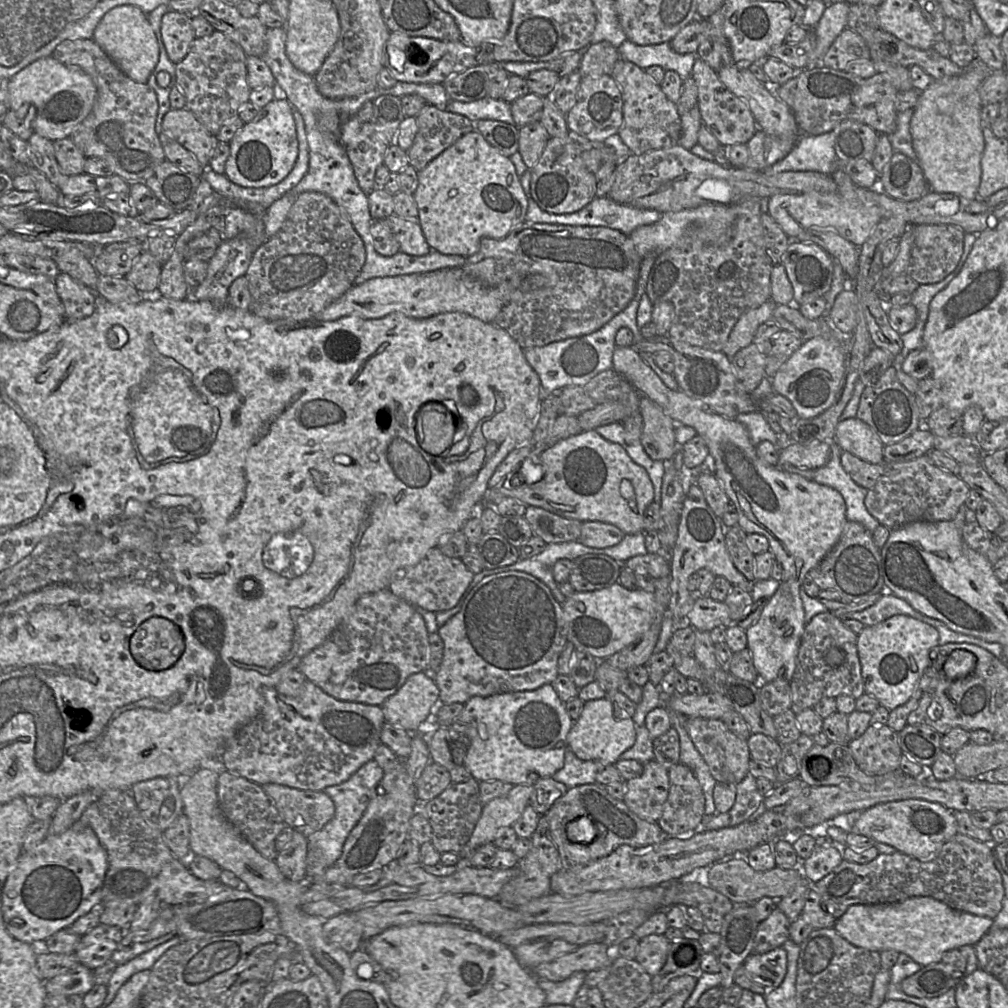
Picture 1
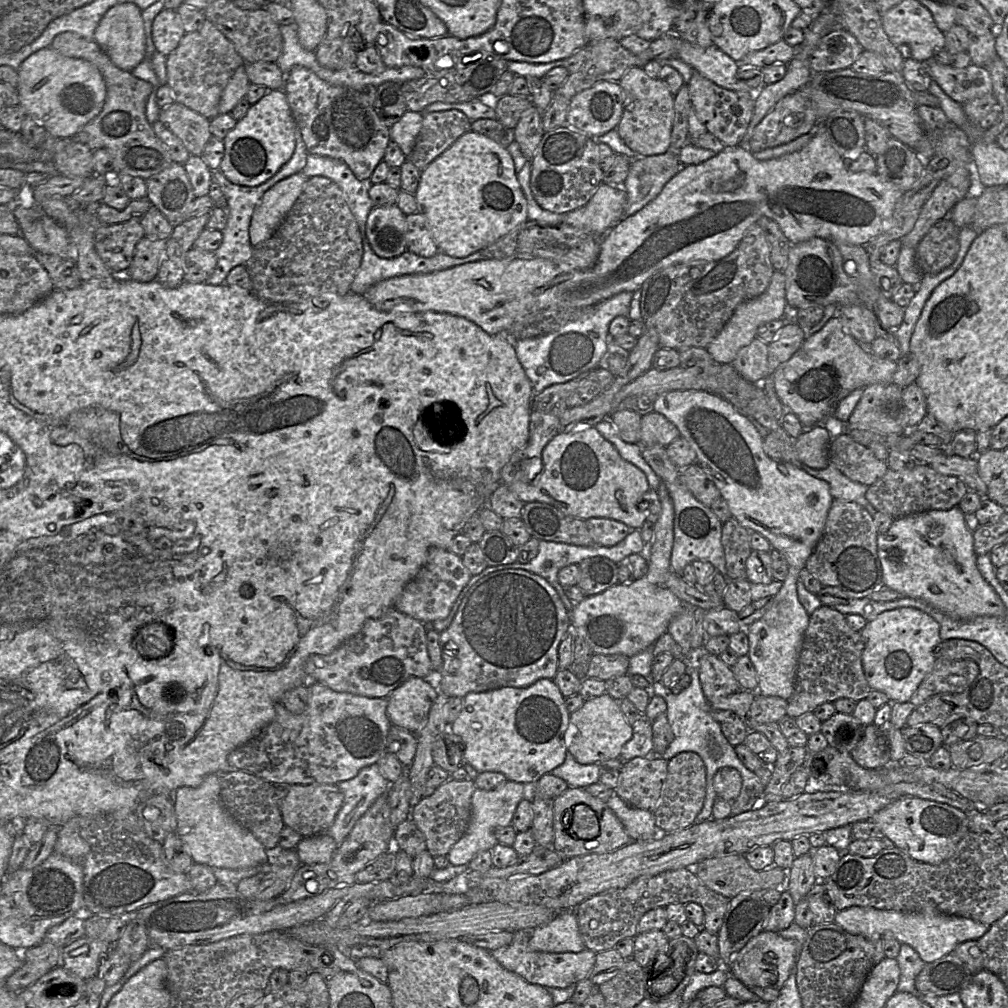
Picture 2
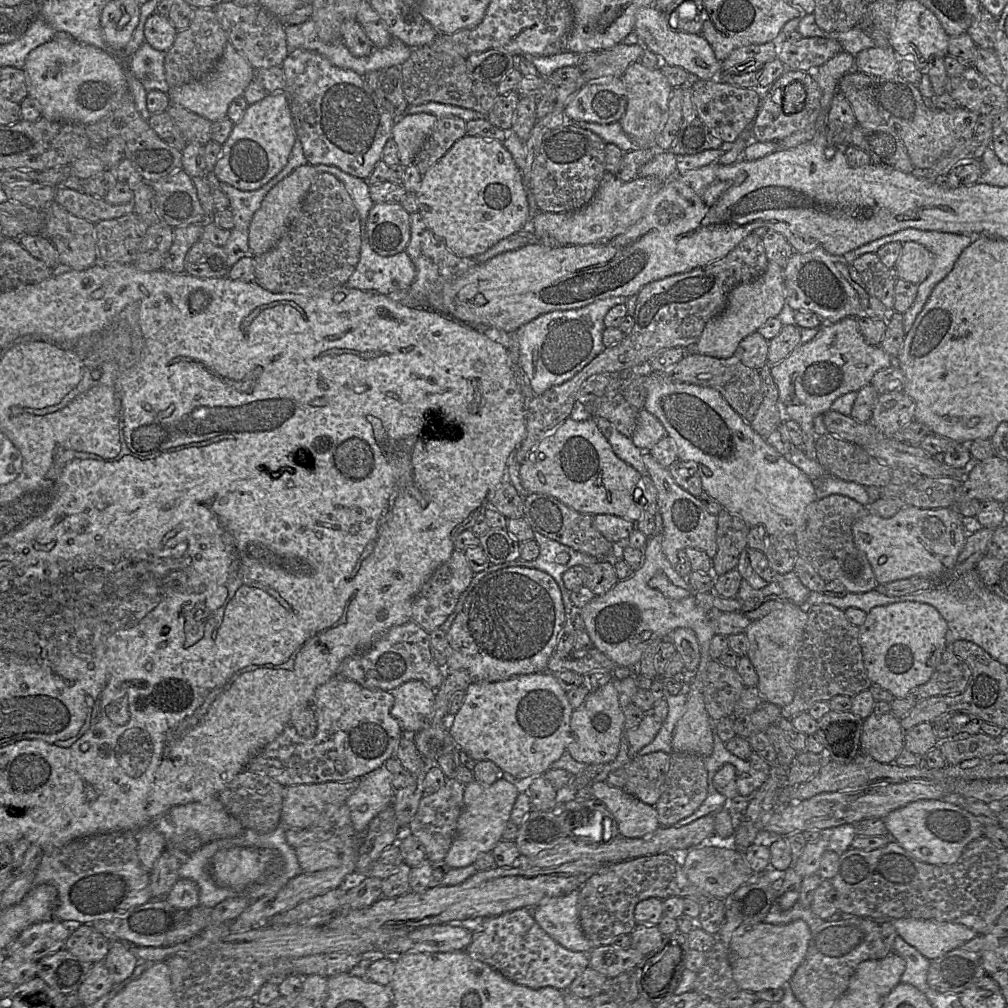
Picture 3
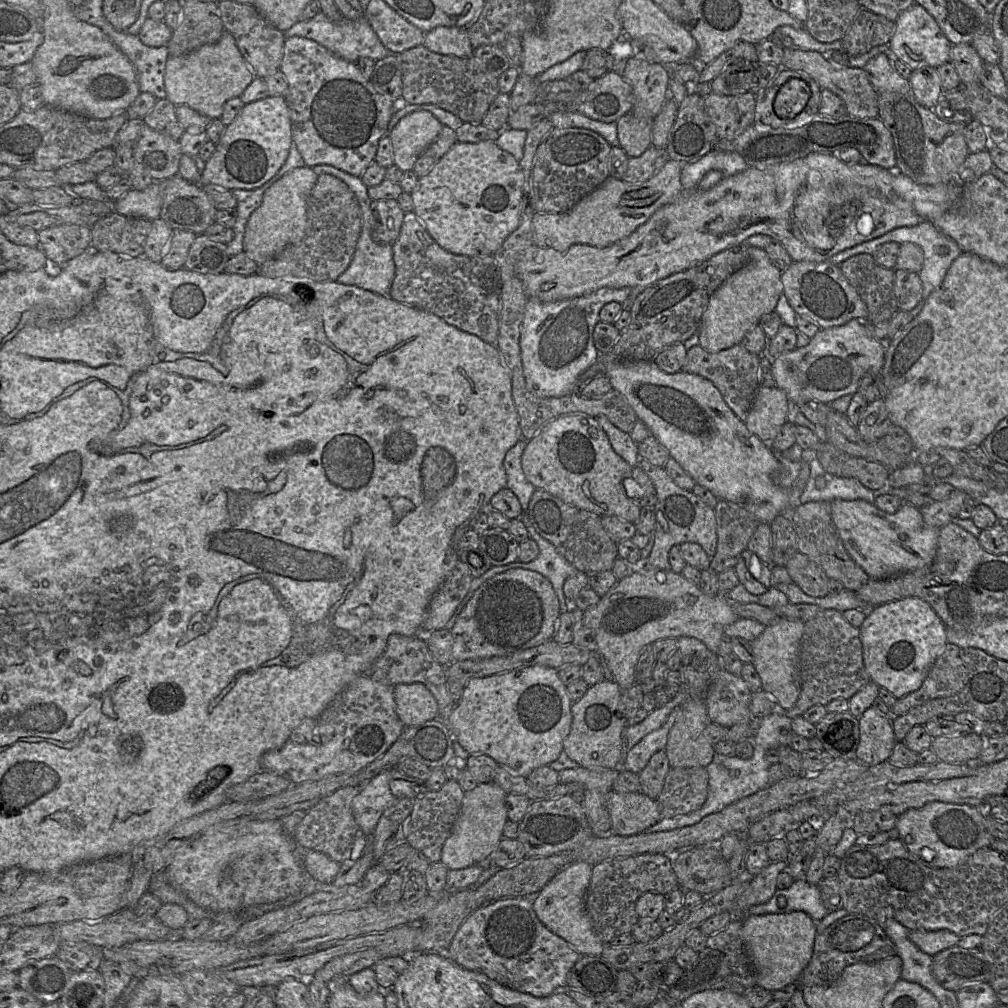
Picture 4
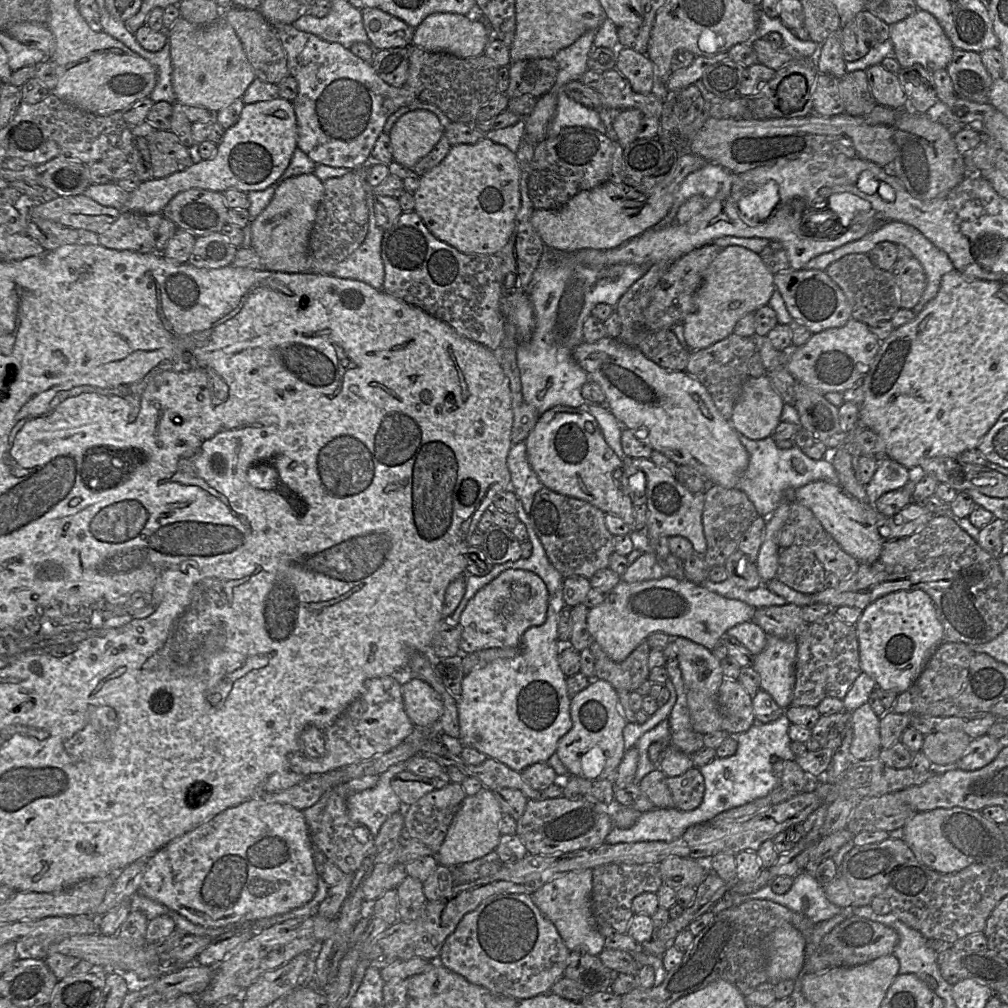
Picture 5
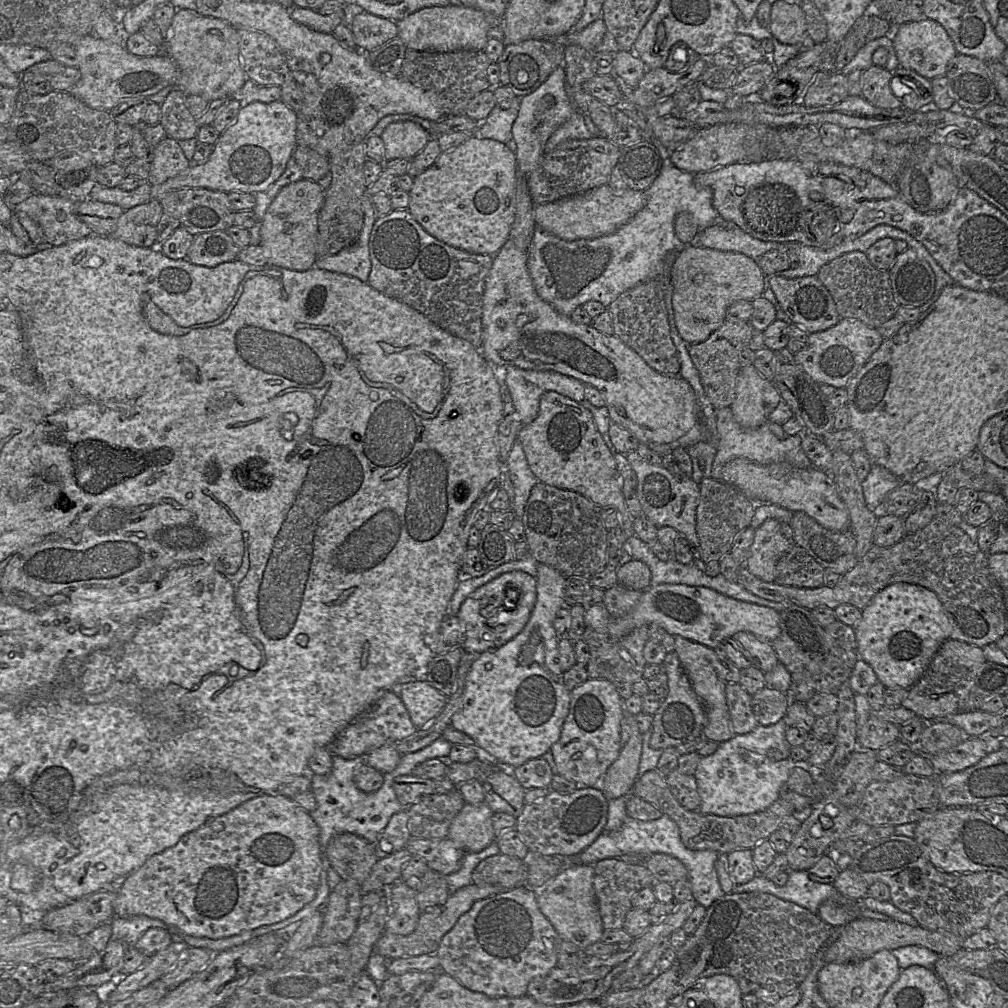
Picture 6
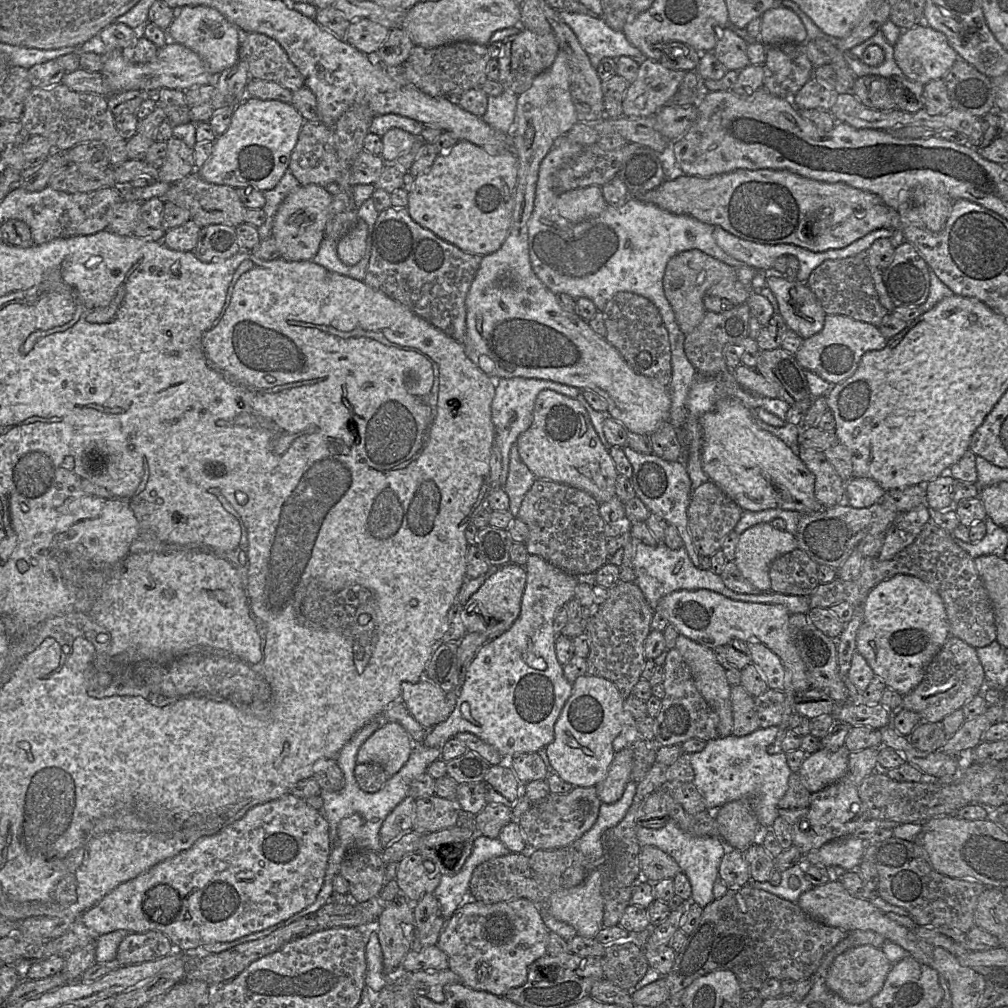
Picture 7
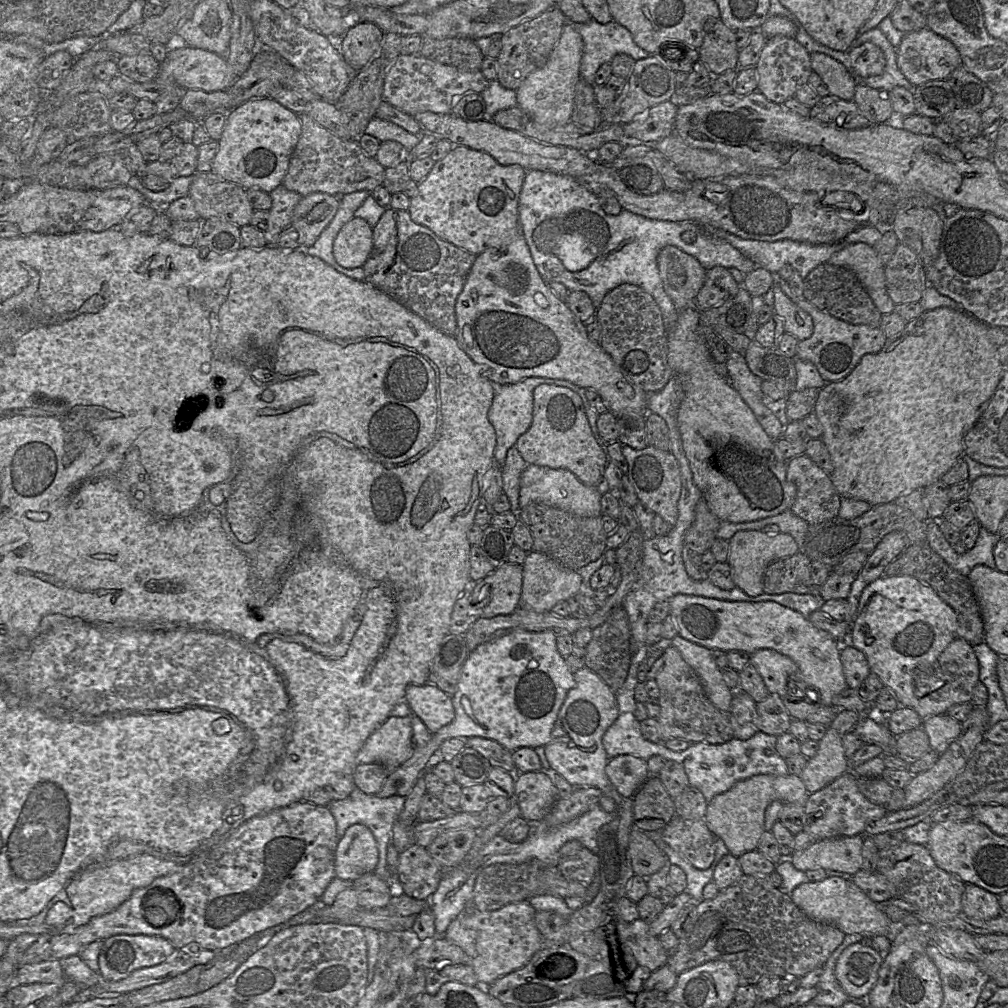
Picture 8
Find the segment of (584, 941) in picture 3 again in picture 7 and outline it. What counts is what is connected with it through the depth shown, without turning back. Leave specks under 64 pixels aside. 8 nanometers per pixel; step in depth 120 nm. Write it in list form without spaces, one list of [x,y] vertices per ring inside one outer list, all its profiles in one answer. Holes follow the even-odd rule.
[[[592,870],[577,886],[552,894],[545,907],[554,918],[574,927],[577,935],[595,938],[604,927],[600,870]]]

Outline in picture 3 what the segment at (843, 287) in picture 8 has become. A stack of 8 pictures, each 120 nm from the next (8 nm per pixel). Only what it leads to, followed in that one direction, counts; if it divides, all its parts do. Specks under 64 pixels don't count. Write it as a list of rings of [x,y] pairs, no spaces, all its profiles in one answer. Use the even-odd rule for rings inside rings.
[[[876,252],[856,257],[851,265],[862,280],[862,287],[886,308],[894,310],[895,284],[899,279],[895,268],[886,267]]]

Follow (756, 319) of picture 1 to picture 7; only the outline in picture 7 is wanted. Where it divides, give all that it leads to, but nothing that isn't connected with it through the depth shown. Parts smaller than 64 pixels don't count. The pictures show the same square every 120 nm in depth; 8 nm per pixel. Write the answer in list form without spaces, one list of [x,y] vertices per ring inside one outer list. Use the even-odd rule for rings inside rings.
[[[697,249],[678,253],[668,261],[663,277],[663,290],[673,309],[676,322],[685,336],[704,318],[706,309],[703,299],[708,289],[724,278],[738,279],[736,268]]]

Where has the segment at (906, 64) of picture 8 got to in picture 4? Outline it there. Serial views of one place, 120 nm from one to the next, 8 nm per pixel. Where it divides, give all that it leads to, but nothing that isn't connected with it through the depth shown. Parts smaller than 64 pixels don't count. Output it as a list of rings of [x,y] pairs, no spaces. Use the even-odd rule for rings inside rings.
[[[914,3],[903,11],[895,21],[895,30],[889,42],[890,54],[906,63],[910,69],[915,70],[924,66],[939,67],[950,61],[949,42],[936,20],[927,10]]]

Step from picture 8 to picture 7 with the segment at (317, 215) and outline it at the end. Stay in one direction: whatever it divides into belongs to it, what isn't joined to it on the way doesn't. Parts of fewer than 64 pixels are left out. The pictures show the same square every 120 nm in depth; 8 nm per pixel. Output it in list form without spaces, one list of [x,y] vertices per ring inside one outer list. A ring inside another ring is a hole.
[[[315,184],[300,185],[279,205],[273,220],[272,237],[286,261],[312,260],[324,239],[324,229],[332,203],[332,195]]]

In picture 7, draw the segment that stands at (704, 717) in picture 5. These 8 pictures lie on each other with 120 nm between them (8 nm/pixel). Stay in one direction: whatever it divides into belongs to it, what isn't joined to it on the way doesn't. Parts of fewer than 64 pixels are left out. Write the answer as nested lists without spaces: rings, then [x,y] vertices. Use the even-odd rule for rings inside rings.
[[[681,634],[675,648],[692,672],[697,690],[710,708],[718,715],[719,738],[730,736],[733,730],[731,685],[713,650]]]

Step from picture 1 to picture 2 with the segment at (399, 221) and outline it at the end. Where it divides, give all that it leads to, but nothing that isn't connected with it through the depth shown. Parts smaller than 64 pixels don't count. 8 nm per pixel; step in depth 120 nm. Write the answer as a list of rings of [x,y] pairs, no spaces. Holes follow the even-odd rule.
[[[420,213],[406,215],[405,242],[407,251],[429,258],[438,253],[438,248],[428,229],[425,217]]]

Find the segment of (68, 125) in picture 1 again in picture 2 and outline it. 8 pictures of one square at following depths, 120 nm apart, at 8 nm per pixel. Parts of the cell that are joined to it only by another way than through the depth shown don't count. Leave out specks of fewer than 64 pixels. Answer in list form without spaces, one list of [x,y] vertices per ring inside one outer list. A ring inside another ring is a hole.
[[[51,47],[30,55],[18,69],[19,105],[54,137],[73,138],[102,110],[106,84],[91,62],[60,54]]]

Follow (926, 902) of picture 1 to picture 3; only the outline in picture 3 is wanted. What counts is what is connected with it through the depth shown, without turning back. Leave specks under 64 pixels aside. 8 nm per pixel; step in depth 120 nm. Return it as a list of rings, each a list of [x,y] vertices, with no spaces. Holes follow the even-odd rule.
[[[904,918],[876,921],[879,924],[891,921],[898,935],[929,960],[959,948],[978,936],[975,930],[959,923]]]

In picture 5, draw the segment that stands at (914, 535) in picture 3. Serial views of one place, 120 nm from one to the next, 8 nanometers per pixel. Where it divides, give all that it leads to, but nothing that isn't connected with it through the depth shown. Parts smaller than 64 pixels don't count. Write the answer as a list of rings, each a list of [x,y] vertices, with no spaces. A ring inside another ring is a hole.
[[[825,481],[808,483],[794,493],[795,502],[808,507],[824,530],[847,554],[864,564],[871,564],[879,558],[886,540],[879,534],[877,523],[885,515],[878,512],[874,504],[861,502],[847,494],[840,485]]]

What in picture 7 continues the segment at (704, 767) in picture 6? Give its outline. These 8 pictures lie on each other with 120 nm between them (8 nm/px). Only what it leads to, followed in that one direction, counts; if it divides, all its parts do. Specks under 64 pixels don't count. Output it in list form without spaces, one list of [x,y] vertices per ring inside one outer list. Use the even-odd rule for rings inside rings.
[[[779,726],[759,728],[746,736],[730,735],[707,741],[701,752],[690,755],[694,770],[693,783],[701,794],[706,810],[715,812],[728,802],[748,799],[762,828],[772,826],[779,816],[779,801],[788,789],[792,771],[787,764],[786,753],[770,755],[766,749],[775,743]]]

